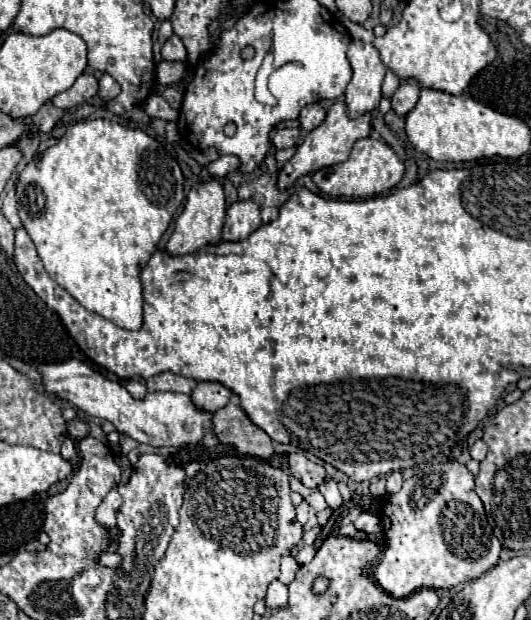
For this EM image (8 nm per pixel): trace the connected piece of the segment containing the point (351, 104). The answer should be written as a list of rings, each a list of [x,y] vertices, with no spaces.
[[[361,40],[351,42],[347,58],[353,68],[353,78],[345,90],[347,116],[359,118],[379,106],[381,84],[387,68],[379,58],[377,48]]]

